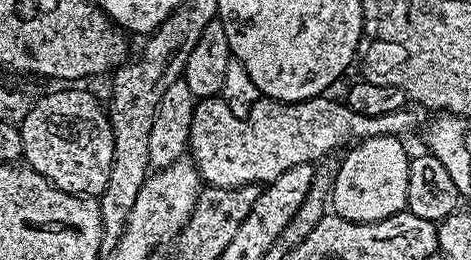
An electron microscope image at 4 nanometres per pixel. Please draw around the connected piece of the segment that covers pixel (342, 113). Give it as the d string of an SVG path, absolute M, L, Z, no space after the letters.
M324 94L292 104L260 98L246 116L233 114L219 96L200 99L193 114L190 159L212 188L244 188L246 184L263 186L289 170L289 166L315 164L329 152L346 149L352 142L374 136L403 138L406 132L415 128L415 116L407 108L393 114L366 116L348 108L342 99L330 100L329 97Z

